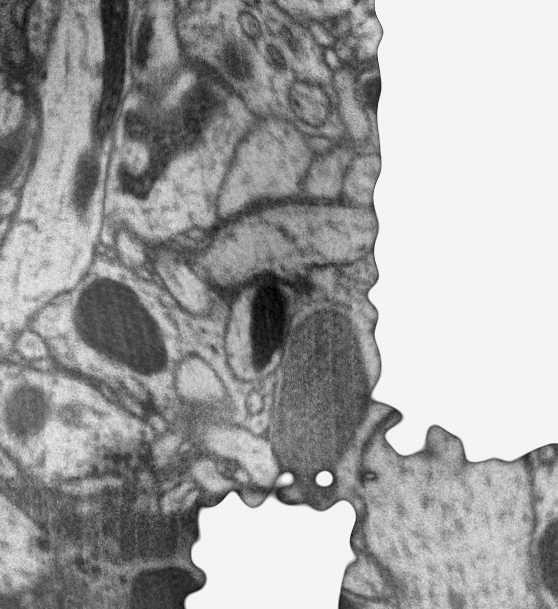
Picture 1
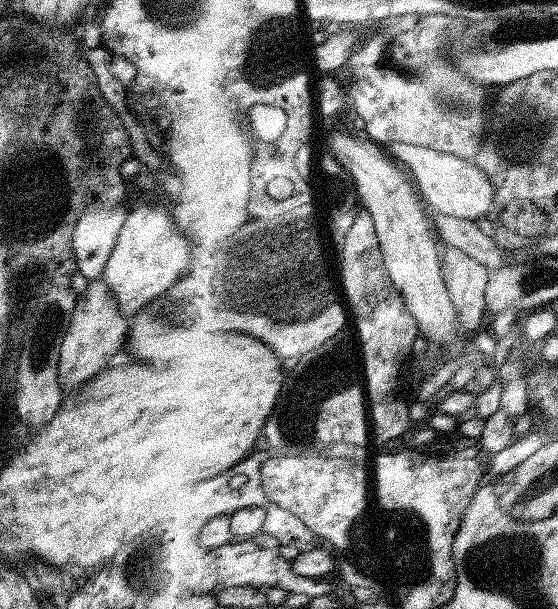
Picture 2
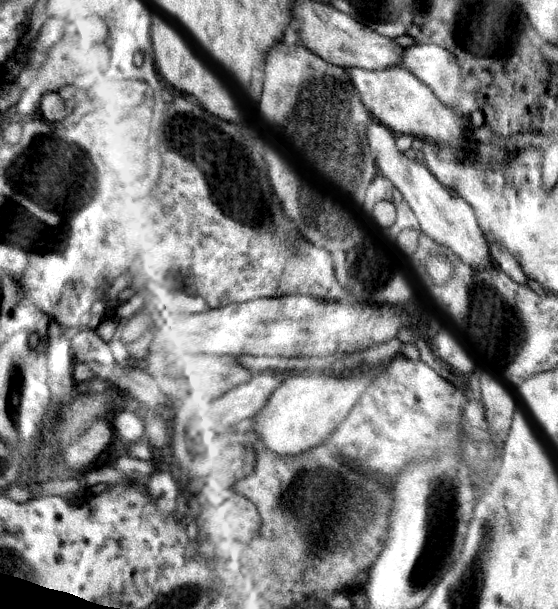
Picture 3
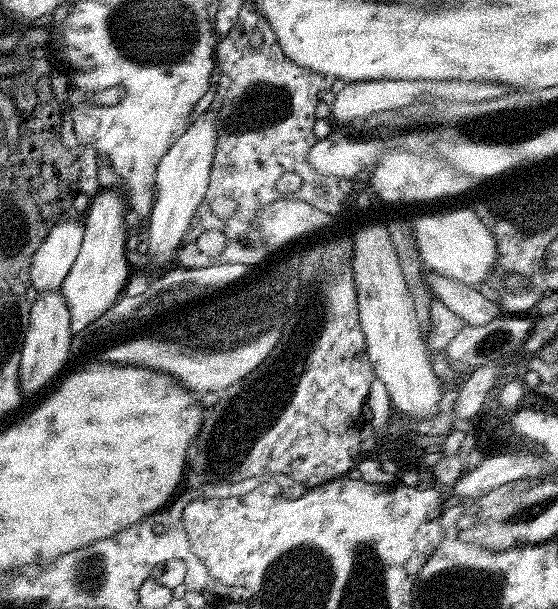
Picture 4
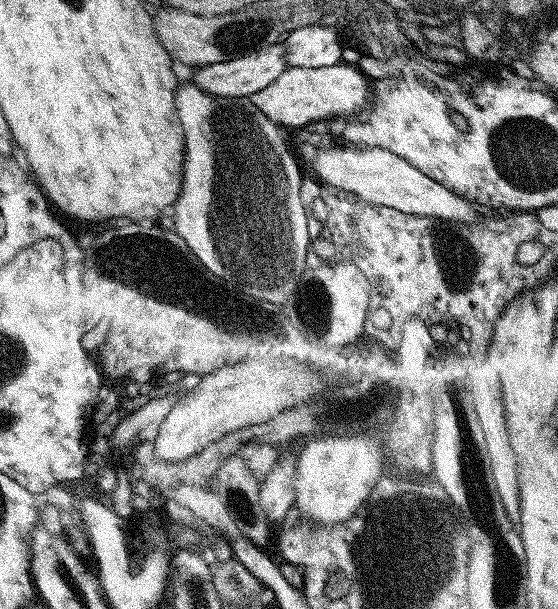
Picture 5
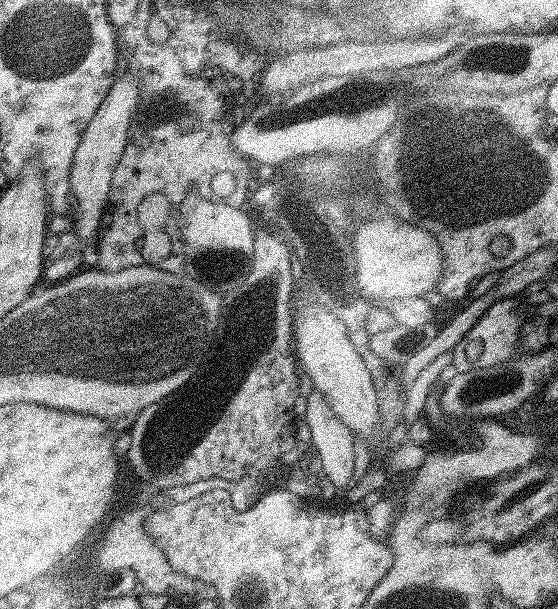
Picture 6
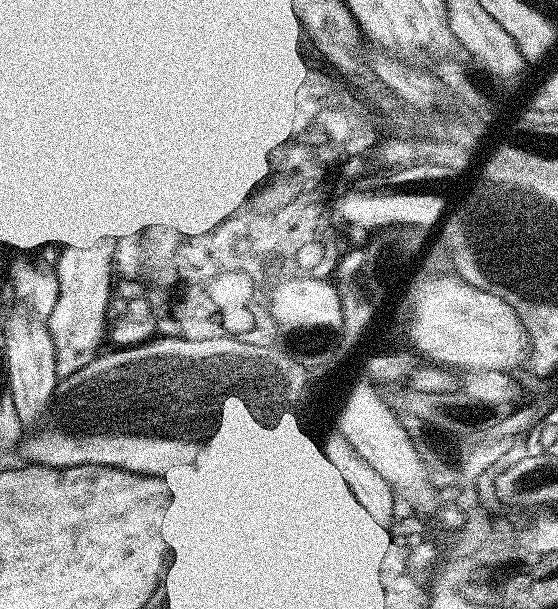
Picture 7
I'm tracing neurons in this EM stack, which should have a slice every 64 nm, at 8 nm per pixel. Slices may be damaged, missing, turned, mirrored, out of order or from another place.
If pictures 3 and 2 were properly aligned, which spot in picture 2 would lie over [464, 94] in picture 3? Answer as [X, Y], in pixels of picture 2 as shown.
[108, 192]

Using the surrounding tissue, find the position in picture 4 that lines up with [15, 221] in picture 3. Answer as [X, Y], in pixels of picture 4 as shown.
[359, 598]

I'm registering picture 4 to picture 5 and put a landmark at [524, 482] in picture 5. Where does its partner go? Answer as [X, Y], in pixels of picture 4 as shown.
[489, 67]

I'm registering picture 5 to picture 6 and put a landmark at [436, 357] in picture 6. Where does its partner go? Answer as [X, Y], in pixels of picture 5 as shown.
[224, 535]

